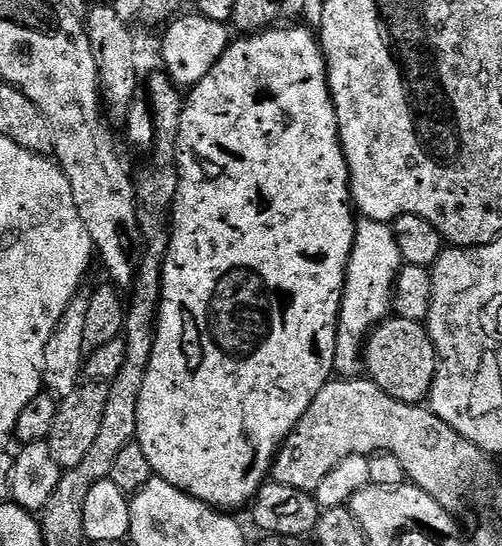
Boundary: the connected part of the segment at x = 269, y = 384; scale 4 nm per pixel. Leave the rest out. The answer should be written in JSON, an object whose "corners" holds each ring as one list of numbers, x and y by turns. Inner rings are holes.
{"corners":[[288,24,283,28,269,28,255,34,240,36,240,39,229,41,226,52,198,80,198,84,187,91,180,131,176,137,176,172,180,175,180,183,176,189,176,198,172,202,172,213,170,215,170,237,168,240,168,251,164,257,164,271,162,271,162,284,160,285,160,313,156,324,156,339,150,356,150,364,146,368,146,380,142,380,142,392,138,396,138,424,136,425,135,441,140,443,146,460,150,460,150,468,153,475,166,480,174,488,186,492,191,498,206,503,207,506,215,508,220,512,237,512,249,505,260,491,260,487,266,482,272,469,272,463,276,461,276,454,281,444,288,439,292,429,302,420,302,416,310,408,314,396,322,392,322,388,333,377,336,364,336,325,340,319,340,305,344,295,344,281,348,271,348,261,352,255,352,245,356,239,357,219,352,218,354,207,352,204,352,192,348,189,348,165,344,159,344,150,340,147,340,133,338,132,338,120,336,109,332,103,332,93,328,87,328,65,324,62,324,51,320,49,317,35,311,29,300,24]]}

